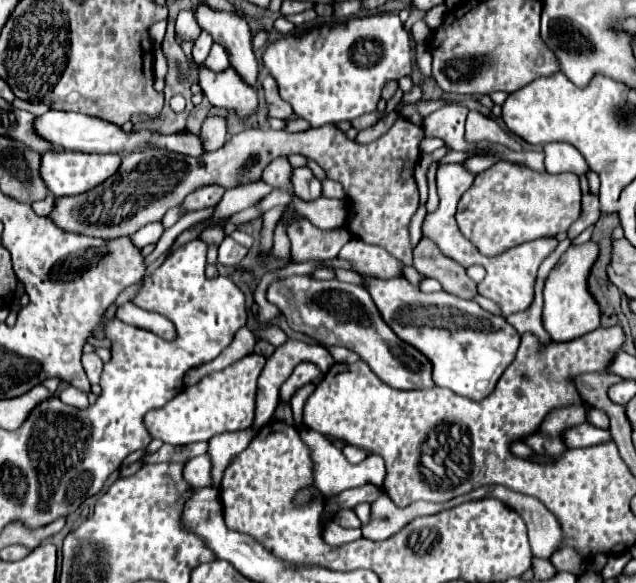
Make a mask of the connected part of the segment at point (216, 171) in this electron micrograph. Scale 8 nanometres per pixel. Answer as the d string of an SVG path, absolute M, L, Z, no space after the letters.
M397 118L397 122L389 128L387 134L383 134L381 138L377 138L369 144L359 144L355 140L349 140L347 134L343 130L339 130L335 124L327 124L327 126L309 128L305 132L297 132L297 134L289 134L285 130L261 130L261 128L243 130L243 132L231 136L229 142L225 142L225 146L221 146L219 150L207 152L199 158L191 158L191 156L183 156L183 154L175 154L175 152L167 152L167 150L131 152L131 154L123 156L123 162L121 162L121 168L117 170L117 174L111 176L101 186L97 186L95 190L89 190L87 194L79 194L79 196L57 198L51 218L63 230L79 232L79 234L87 234L87 236L95 236L95 238L113 240L119 236L131 236L141 226L145 226L149 222L159 222L163 218L163 214L167 214L167 210L179 206L185 200L185 196L195 192L199 186L219 184L225 190L229 190L229 188L237 188L243 184L251 184L253 180L261 178L261 172L273 158L277 158L281 154L303 154L303 156L315 160L327 172L327 178L341 182L345 196L347 196L349 212L353 210L353 220L351 220L351 216L347 220L347 226L353 232L353 236L367 244L377 244L377 246L385 248L391 256L401 260L405 266L411 266L409 220L413 216L413 210L419 206L419 188L417 188L417 180L415 180L415 166L421 158L419 144L421 144L423 136L425 136L425 132L419 124L413 124L405 118Z

